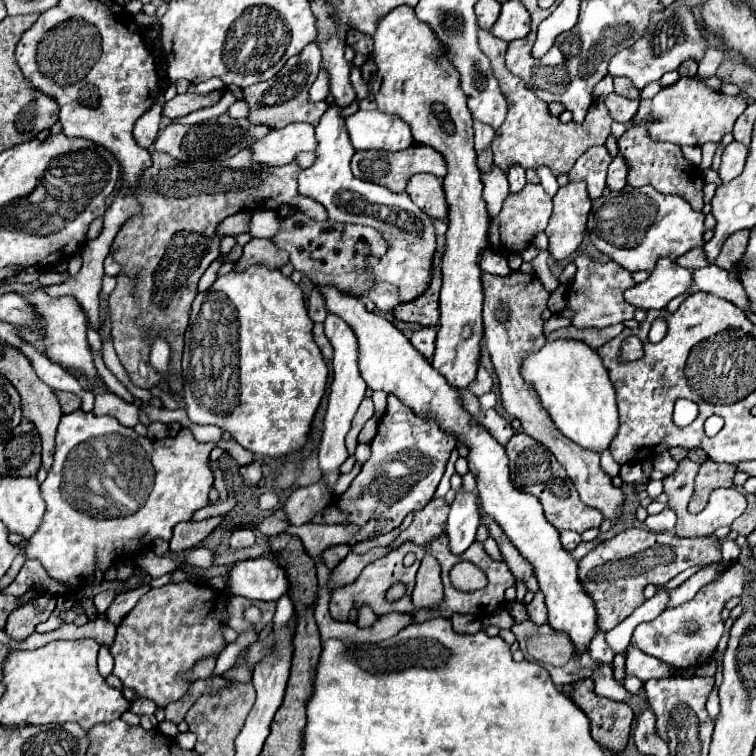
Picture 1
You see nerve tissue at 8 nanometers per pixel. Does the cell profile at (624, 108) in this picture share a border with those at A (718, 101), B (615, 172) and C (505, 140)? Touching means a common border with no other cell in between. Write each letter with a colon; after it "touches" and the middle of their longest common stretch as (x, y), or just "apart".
A: touches (636, 110)
B: apart
C: touches (608, 110)

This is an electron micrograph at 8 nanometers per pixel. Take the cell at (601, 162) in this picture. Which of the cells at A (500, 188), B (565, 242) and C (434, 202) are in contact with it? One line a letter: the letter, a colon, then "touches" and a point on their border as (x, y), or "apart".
A: apart
B: touches (585, 186)
C: apart

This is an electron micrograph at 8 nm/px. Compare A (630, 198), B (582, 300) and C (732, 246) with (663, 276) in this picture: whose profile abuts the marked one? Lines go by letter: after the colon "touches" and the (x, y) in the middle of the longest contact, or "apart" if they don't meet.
A: touches (662, 258)
B: touches (624, 296)
C: apart

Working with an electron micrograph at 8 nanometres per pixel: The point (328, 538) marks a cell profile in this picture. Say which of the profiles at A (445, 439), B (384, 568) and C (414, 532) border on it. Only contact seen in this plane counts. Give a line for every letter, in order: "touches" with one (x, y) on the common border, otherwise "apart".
A: touches (355, 533)
B: apart
C: apart

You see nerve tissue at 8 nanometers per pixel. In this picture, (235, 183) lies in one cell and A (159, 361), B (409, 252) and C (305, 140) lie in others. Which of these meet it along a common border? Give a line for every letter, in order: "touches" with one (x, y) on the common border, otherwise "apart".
A: touches (169, 355)
B: touches (310, 197)
C: touches (264, 164)

